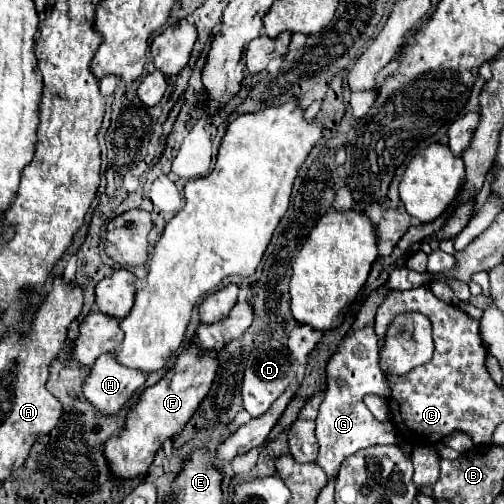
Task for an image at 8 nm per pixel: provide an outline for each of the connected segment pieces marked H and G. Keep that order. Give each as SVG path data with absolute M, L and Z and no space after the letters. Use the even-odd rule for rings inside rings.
M114 354L100 356L84 384L84 396L106 416L116 414L146 382L146 372L122 366Z
M364 328L346 336L338 346L338 352L330 358L326 374L328 388L316 418L316 438L320 444L316 462L324 468L328 478L332 478L346 456L374 444L398 444L402 438L392 422L378 422L362 402L364 394L368 392L384 398L390 396L390 384L378 366L378 336L372 328Z

